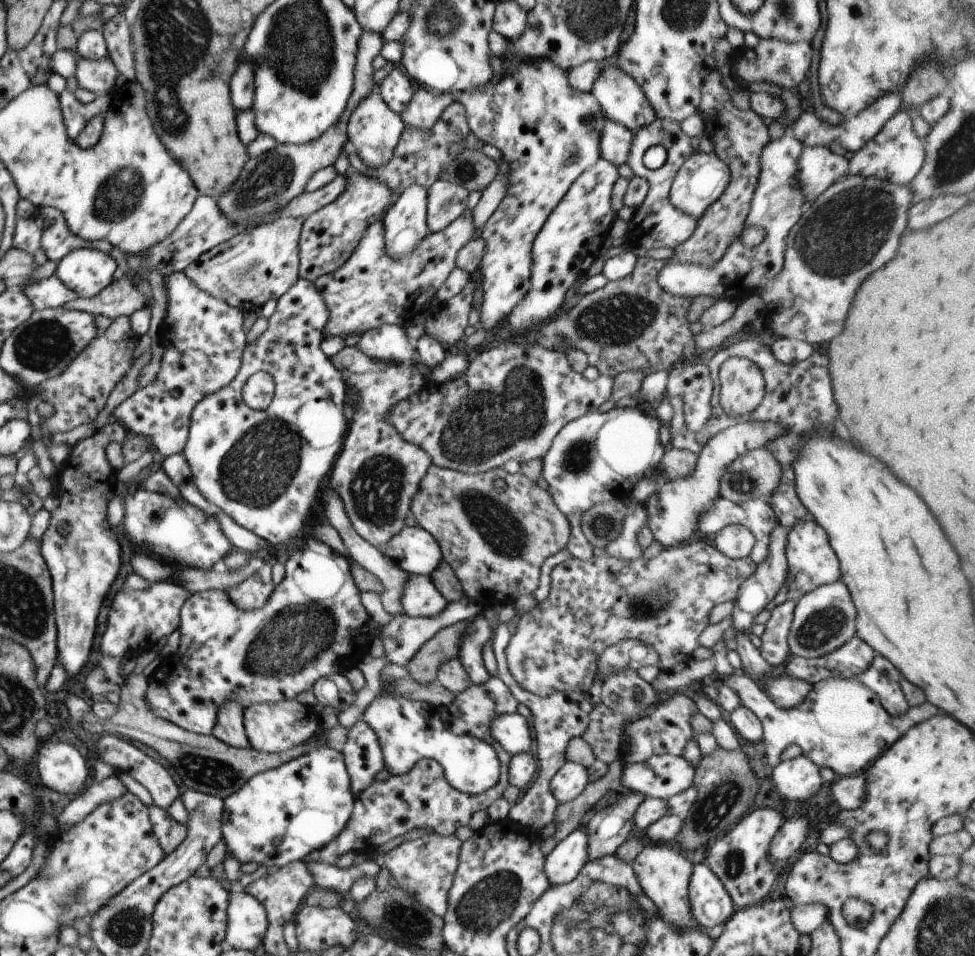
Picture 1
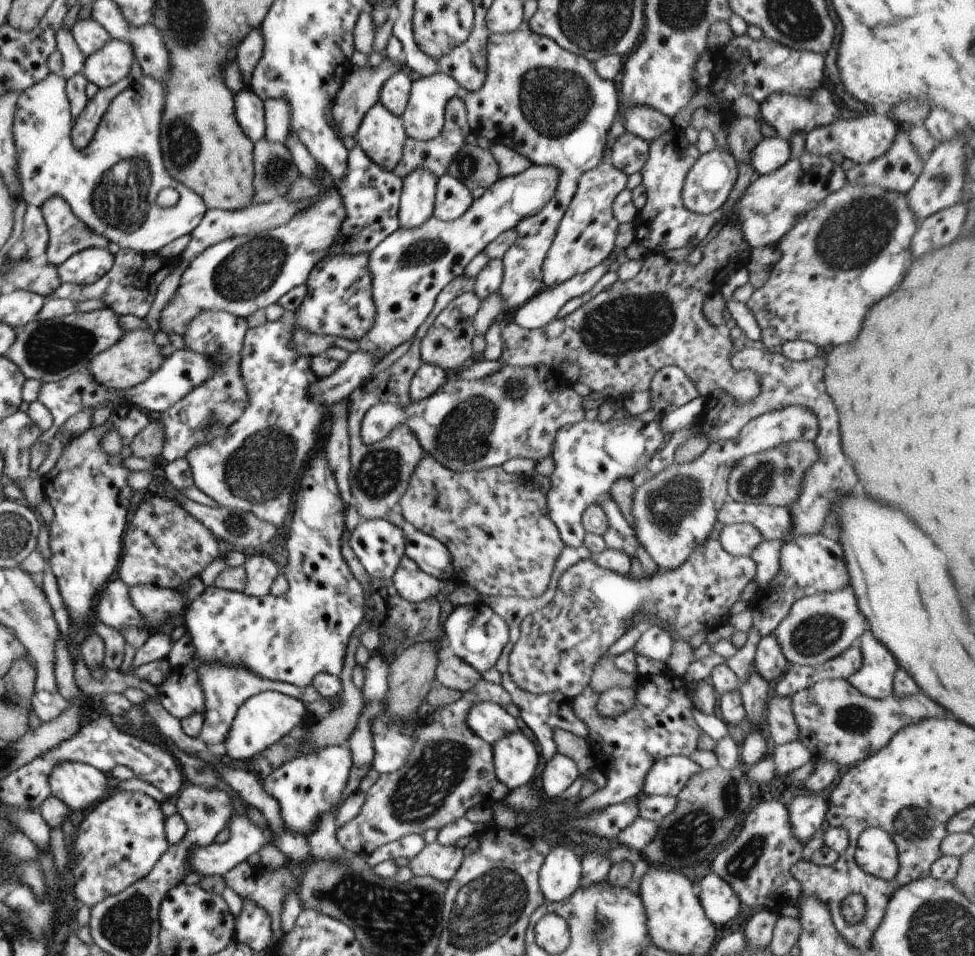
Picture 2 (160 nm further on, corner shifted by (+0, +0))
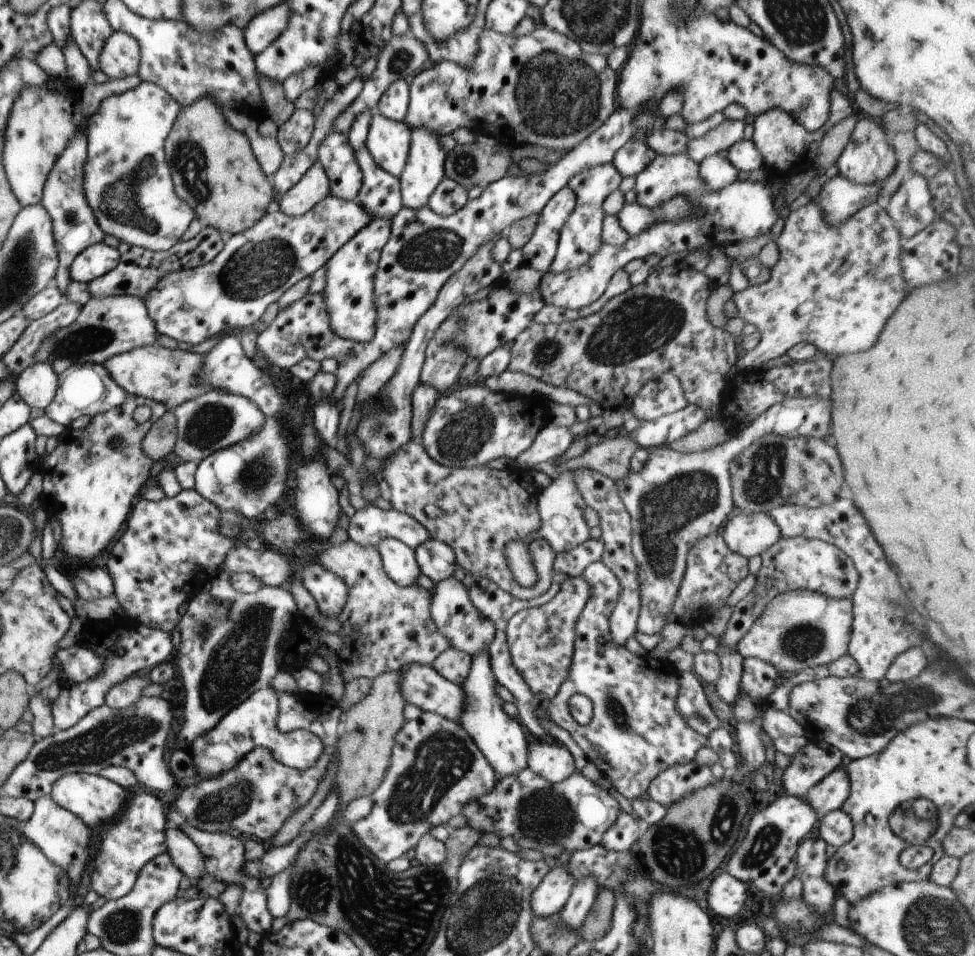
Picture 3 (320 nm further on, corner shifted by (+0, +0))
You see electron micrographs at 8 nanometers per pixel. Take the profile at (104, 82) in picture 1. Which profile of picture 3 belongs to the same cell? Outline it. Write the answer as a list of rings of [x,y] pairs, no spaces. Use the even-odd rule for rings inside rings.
[[[113,31],[101,46],[97,70],[109,80],[125,78],[136,74],[139,67],[137,42],[125,32]]]

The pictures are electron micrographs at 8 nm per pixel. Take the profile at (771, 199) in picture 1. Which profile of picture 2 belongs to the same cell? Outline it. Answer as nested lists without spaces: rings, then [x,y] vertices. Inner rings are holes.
[[[762,138],[761,142],[751,150],[749,165],[758,176],[765,176],[775,172],[790,159],[788,140],[783,138]]]

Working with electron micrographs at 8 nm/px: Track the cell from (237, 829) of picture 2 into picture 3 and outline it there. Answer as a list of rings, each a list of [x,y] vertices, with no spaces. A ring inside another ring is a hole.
[[[169,826],[164,830],[166,852],[170,854],[173,865],[185,875],[191,883],[196,883],[205,875],[205,858],[199,848],[177,828]]]

